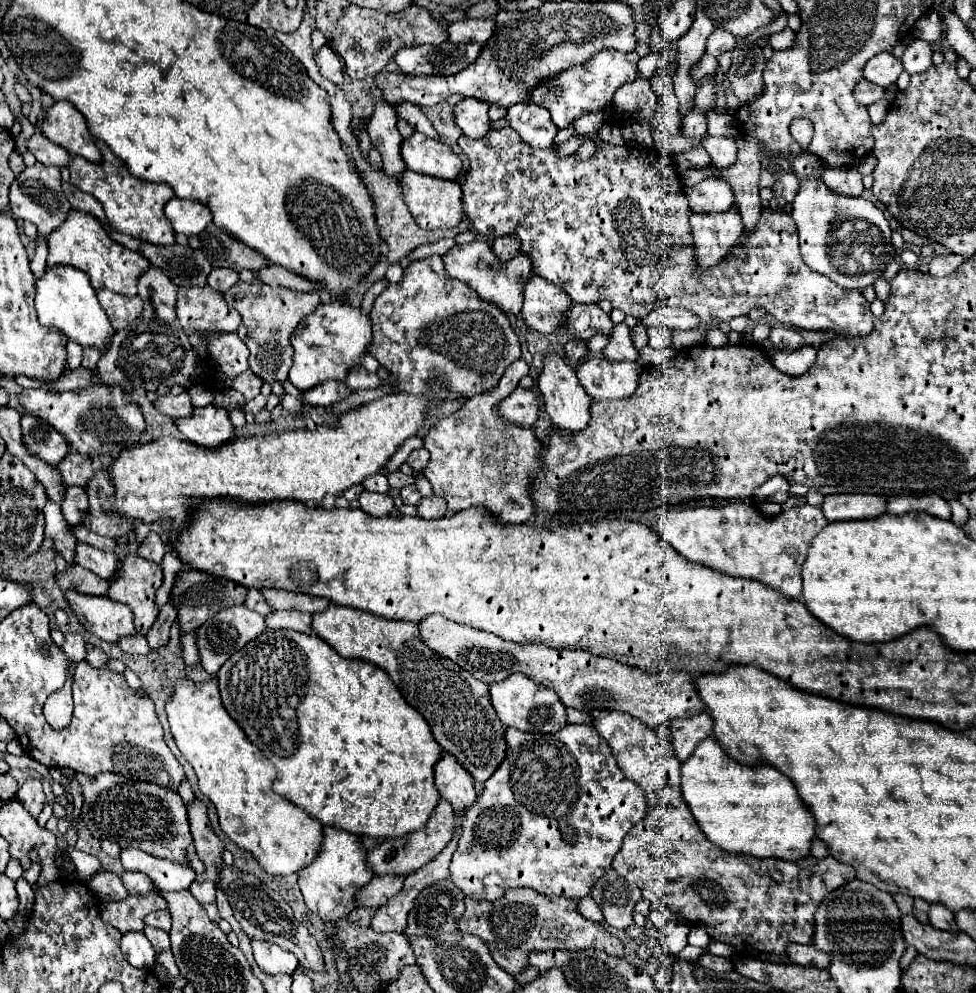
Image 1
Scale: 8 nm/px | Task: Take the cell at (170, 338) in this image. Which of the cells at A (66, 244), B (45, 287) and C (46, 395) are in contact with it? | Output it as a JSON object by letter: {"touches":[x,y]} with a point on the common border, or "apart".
{"A":{"touches":[137,281]},"B":{"touches":[110,341]},"C":{"touches":[115,384]}}

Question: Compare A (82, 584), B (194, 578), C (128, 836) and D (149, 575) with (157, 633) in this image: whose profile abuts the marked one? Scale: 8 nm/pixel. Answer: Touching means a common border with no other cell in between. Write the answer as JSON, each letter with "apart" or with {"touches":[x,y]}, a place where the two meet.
{"A":"apart","B":{"touches":[174,606]},"C":"apart","D":{"touches":[153,622]}}

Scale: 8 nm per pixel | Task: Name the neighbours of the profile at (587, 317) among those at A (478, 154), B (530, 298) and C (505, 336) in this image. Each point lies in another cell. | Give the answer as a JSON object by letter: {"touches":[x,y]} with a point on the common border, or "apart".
{"A":{"touches":[585,303]},"B":{"touches":[565,314]},"C":"apart"}

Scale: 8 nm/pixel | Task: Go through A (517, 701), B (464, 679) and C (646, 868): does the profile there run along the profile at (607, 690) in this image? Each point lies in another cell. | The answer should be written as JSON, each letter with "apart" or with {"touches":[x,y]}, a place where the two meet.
{"A":{"touches":[534,682]},"B":{"touches":[449,658]},"C":{"touches":[623,713]}}

